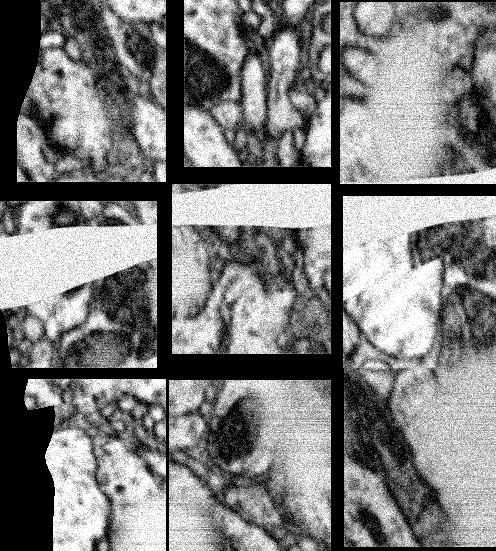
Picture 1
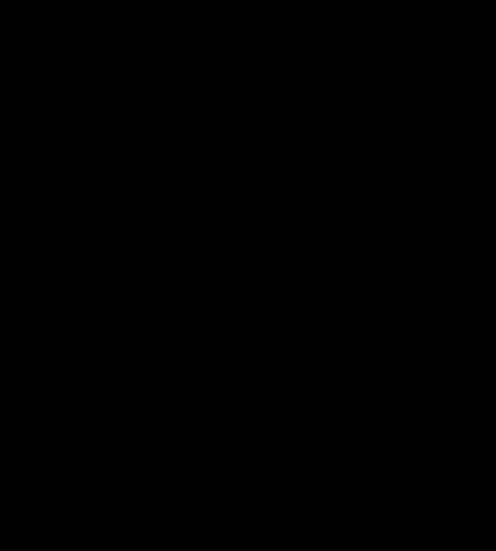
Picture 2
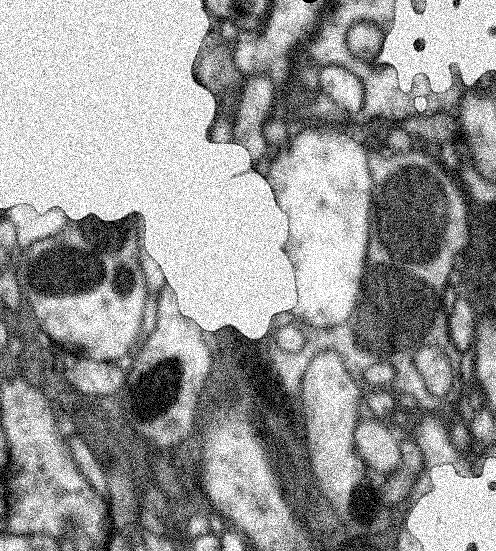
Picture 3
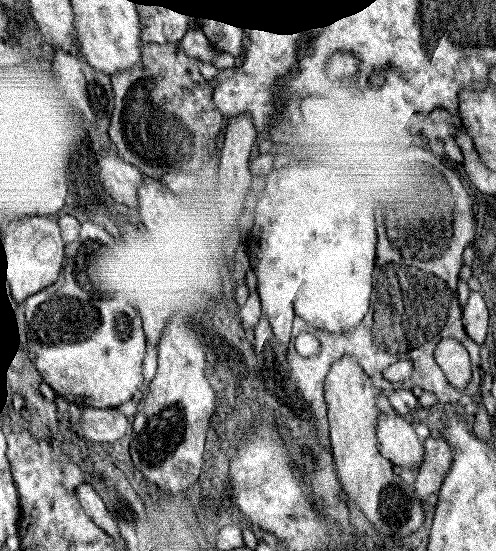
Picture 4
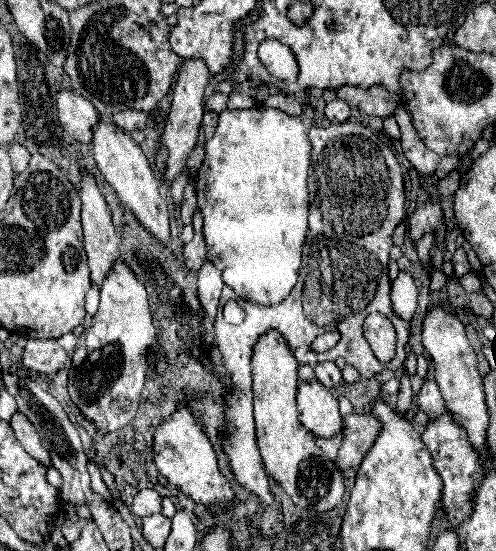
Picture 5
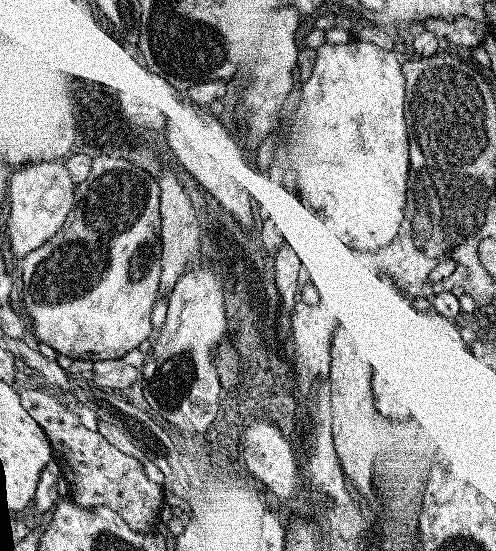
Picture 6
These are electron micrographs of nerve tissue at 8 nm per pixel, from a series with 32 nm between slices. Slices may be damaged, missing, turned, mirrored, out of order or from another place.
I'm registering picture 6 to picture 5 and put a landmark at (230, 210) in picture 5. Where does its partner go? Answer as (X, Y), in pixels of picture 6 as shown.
(328, 156)

